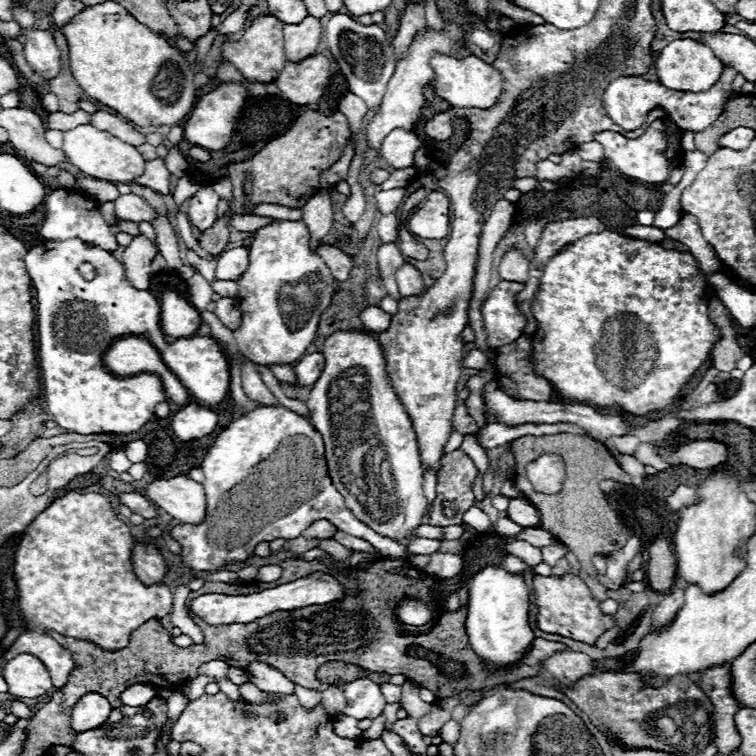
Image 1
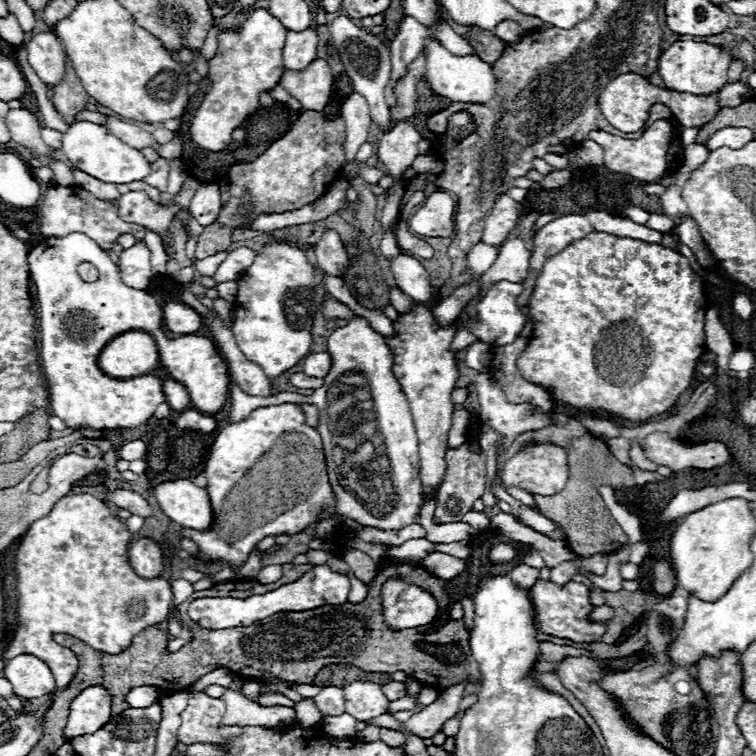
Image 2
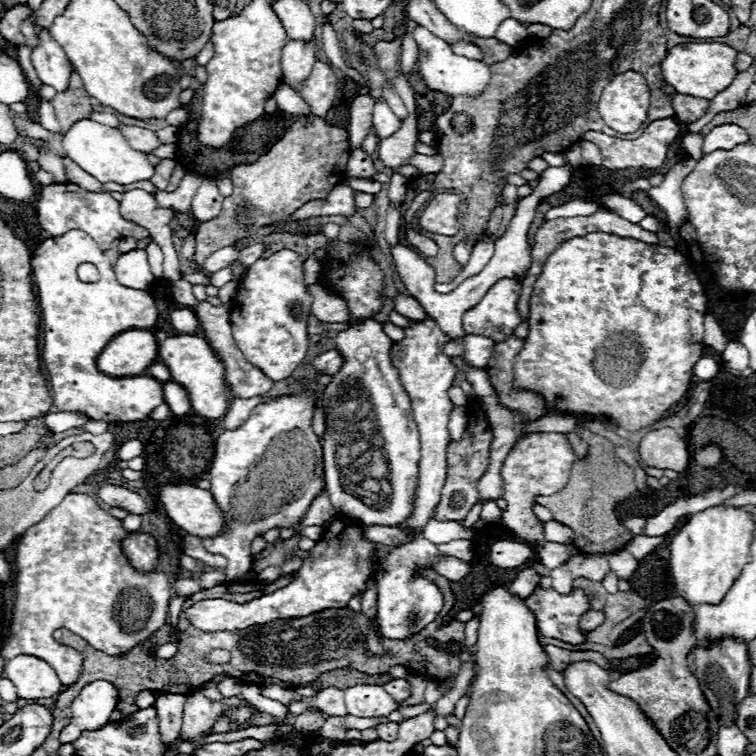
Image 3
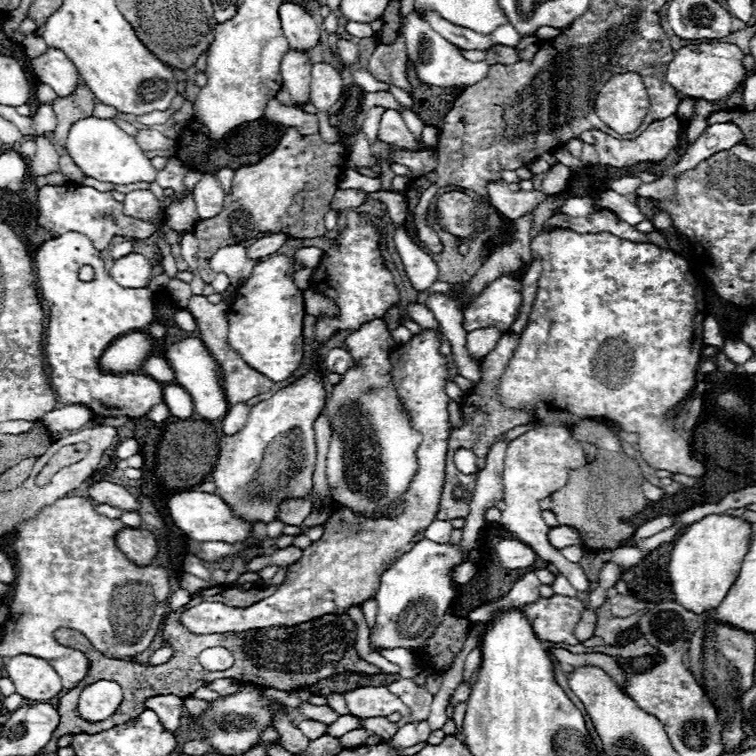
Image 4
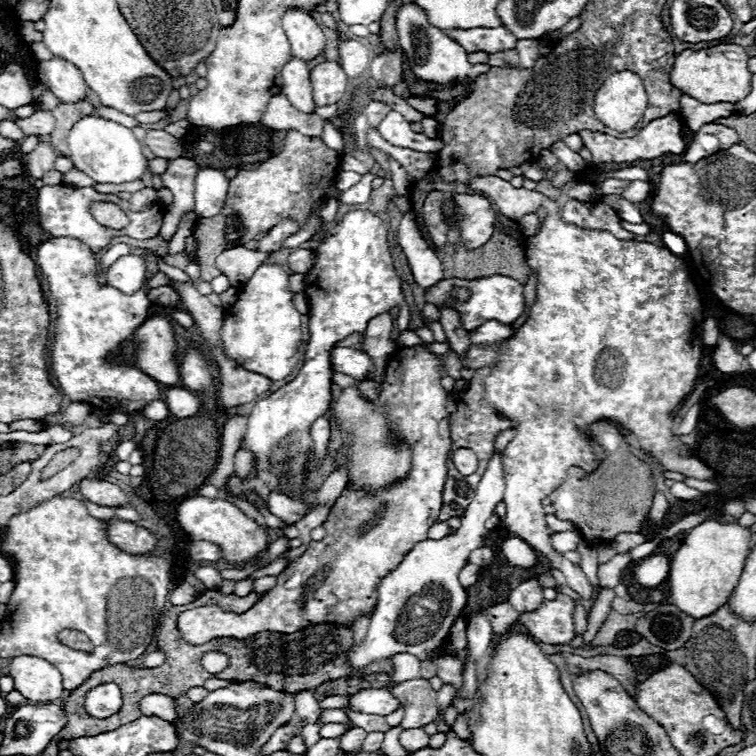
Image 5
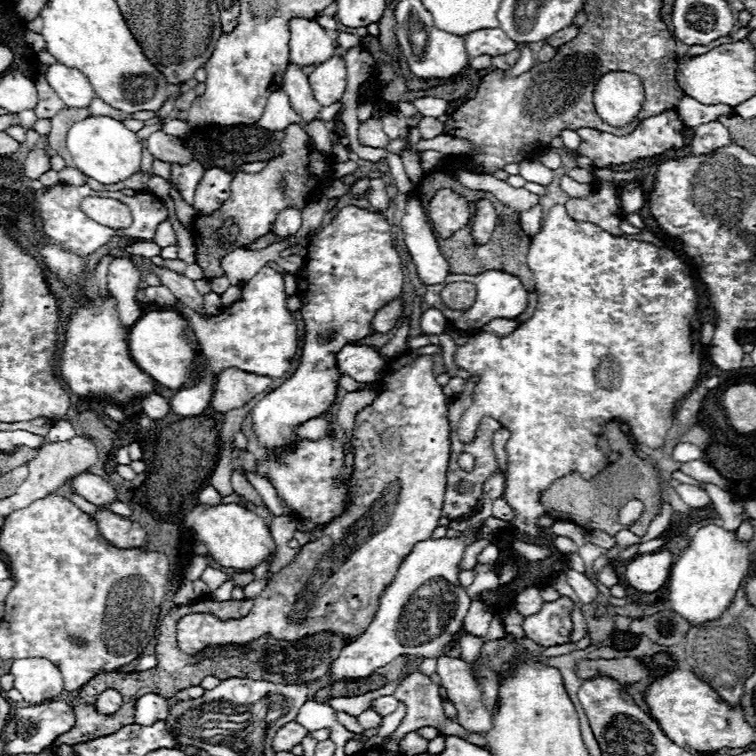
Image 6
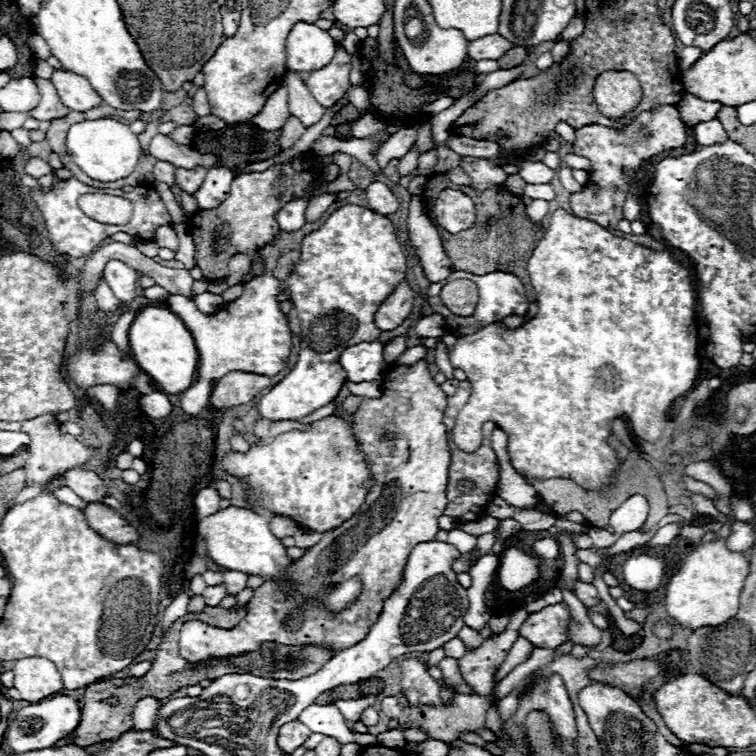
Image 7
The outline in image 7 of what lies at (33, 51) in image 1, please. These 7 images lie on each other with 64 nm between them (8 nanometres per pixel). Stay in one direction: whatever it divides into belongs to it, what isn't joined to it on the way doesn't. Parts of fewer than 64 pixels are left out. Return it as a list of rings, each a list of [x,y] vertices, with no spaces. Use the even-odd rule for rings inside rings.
[[[64,68],[54,70],[50,82],[58,90],[58,96],[64,102],[64,106],[70,110],[86,112],[86,110],[102,104],[102,98],[90,86],[90,82],[84,76],[78,76],[70,70],[64,70]]]

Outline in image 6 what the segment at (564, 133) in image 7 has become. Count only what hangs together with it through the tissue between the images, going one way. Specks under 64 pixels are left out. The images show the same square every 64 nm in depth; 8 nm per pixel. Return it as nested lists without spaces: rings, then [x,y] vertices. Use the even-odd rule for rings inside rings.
[[[562,130],[560,132],[560,138],[562,138],[562,142],[564,142],[564,146],[566,148],[570,148],[570,150],[578,150],[578,146],[580,146],[580,136],[574,132],[574,130]]]

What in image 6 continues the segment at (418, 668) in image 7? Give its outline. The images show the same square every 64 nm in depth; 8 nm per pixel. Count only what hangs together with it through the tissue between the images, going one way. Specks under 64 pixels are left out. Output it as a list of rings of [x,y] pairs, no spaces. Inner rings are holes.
[[[414,672],[408,678],[400,682],[400,686],[394,692],[394,698],[406,704],[406,716],[402,724],[396,728],[394,736],[400,742],[406,732],[414,732],[422,726],[434,726],[446,736],[460,736],[464,738],[466,730],[454,722],[448,720],[442,712],[442,700],[438,694],[440,686],[434,684],[428,676],[422,672]]]

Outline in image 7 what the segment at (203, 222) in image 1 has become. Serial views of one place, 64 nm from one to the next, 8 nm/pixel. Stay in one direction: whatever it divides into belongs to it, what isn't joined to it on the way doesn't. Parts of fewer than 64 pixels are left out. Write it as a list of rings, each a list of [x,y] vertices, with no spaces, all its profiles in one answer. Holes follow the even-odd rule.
[[[212,168],[208,170],[202,186],[194,194],[198,202],[198,210],[214,210],[230,196],[230,182],[234,180],[234,172],[228,168]]]

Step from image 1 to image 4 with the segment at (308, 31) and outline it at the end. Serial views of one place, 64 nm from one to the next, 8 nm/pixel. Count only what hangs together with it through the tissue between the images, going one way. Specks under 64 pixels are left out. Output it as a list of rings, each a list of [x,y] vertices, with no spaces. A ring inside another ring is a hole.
[[[288,50],[280,64],[282,86],[290,92],[292,100],[308,102],[308,86],[310,86],[310,68],[312,62],[308,52],[304,50]]]

